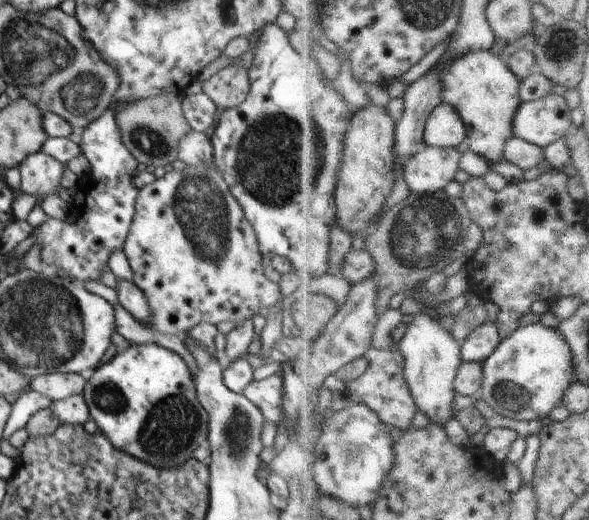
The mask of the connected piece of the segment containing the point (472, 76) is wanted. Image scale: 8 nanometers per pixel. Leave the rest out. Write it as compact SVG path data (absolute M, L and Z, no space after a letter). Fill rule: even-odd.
M489 49L474 51L457 57L454 64L449 63L443 67L442 82L446 87L443 90L443 99L460 111L468 126L468 138L472 152L486 158L489 165L505 161L505 148L508 146L508 141L516 137L514 123L517 112L524 104L520 96L522 80L515 75L509 62Z

